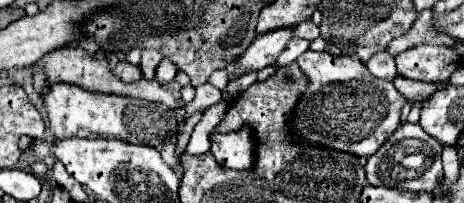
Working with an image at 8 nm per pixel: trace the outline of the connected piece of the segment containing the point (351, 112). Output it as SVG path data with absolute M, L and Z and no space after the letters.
M306 51L304 55L300 55L300 59L296 59L296 63L310 79L304 97L300 99L294 111L294 133L298 135L300 141L332 147L338 151L352 151L354 155L374 155L380 149L380 145L396 131L400 123L400 111L406 99L402 97L402 93L398 93L398 89L390 81L376 79L356 55L334 57L326 51L322 53Z

